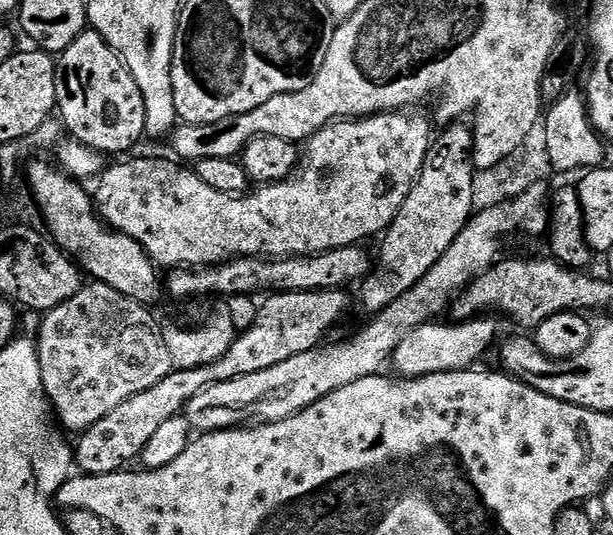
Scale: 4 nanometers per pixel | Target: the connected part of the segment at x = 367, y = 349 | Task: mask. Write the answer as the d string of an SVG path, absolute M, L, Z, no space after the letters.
M543 183L533 185L514 199L489 209L478 210L463 228L461 235L457 235L453 247L449 247L449 251L445 251L445 255L437 259L431 271L405 295L372 316L369 321L371 323L351 339L333 345L327 343L301 355L293 355L293 359L285 359L285 363L277 363L277 367L269 367L253 375L241 375L232 381L215 381L205 387L201 395L193 395L185 410L192 430L202 435L222 429L247 427L252 423L289 419L294 413L317 403L317 399L348 386L349 383L378 376L386 363L388 366L394 358L394 353L405 341L405 336L419 326L438 320L438 316L450 308L452 301L468 285L485 271L494 268L501 257L499 252L503 249L503 237L511 237L514 233L539 237L548 232L552 210L547 206L549 190L546 187Z

